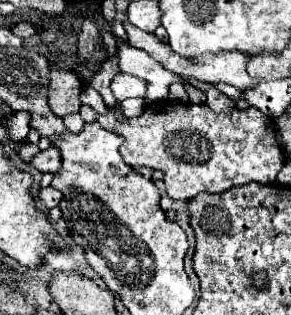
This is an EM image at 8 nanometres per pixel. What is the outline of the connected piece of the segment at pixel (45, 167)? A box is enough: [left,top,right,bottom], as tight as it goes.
[30,147,60,173]

